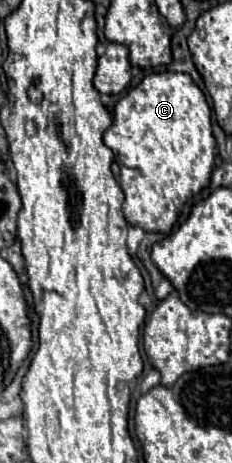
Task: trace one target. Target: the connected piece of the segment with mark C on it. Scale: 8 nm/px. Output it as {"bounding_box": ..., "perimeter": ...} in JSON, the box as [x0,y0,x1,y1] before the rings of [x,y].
{"bounding_box":[104,72,216,232],"perimeter":[[[158,72],[146,76],[132,88],[114,108],[114,122],[104,134],[104,144],[114,152],[120,164],[120,186],[124,190],[124,216],[128,224],[140,226],[146,232],[170,232],[178,222],[188,200],[200,194],[208,182],[216,158],[216,138],[212,136],[212,118],[204,92],[188,74]]]}

